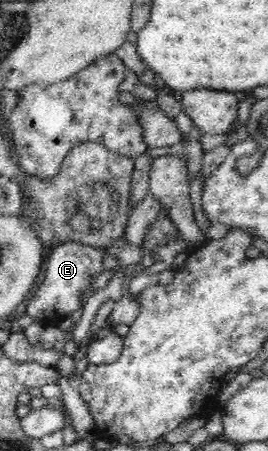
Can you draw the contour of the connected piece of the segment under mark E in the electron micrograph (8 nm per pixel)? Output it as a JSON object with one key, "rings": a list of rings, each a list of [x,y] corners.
{"rings":[[[65,242],[49,250],[47,270],[40,280],[41,284],[32,292],[25,302],[25,313],[42,325],[56,325],[58,319],[71,315],[79,307],[80,291],[89,288],[91,274],[99,273],[104,269],[102,248],[92,245],[83,245],[77,242]]]}

